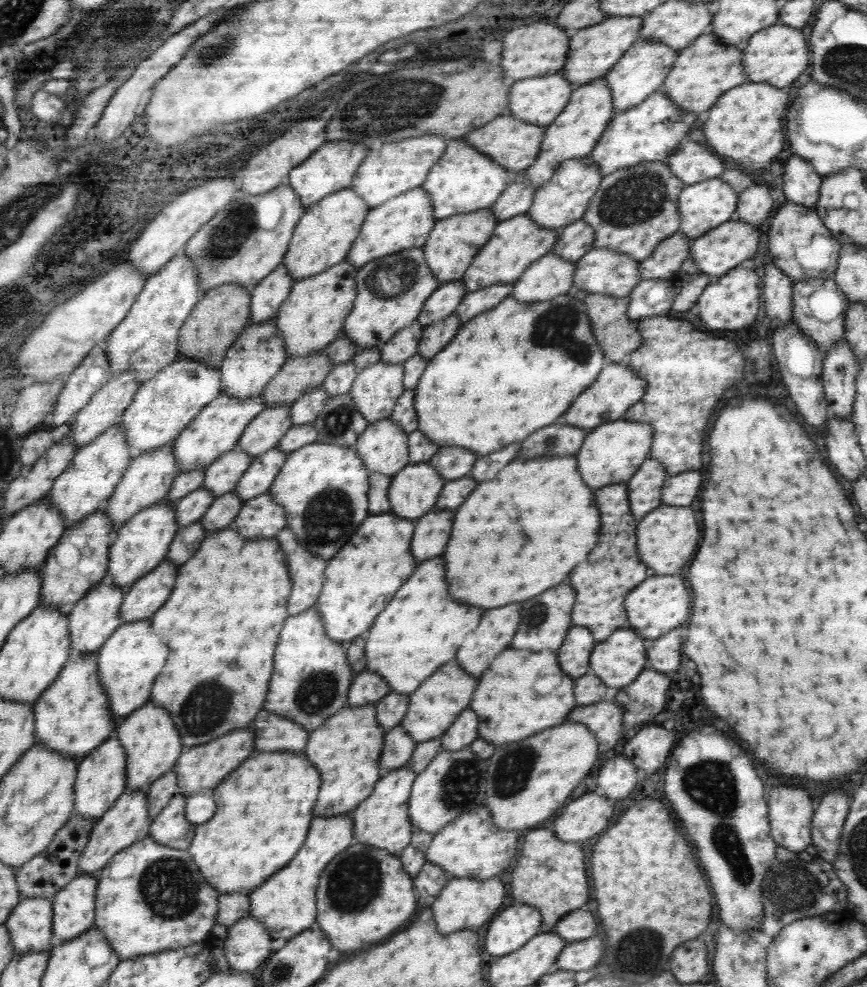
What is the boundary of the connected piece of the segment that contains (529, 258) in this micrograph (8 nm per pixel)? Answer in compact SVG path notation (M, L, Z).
M528 214L500 220L494 227L491 238L472 259L471 266L461 279L464 291L476 292L488 286L516 283L532 262L553 249L557 240L558 232L540 228Z

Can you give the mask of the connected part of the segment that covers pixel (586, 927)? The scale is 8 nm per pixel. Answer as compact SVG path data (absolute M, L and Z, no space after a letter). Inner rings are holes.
M572 910L570 914L563 916L553 930L567 944L590 938L596 932L594 916L586 910Z

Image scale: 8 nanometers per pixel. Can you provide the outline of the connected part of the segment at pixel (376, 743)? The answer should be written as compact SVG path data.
M347 704L309 734L304 756L308 756L322 778L314 816L347 816L372 794L376 782L381 778L379 759L386 732L376 720L374 705L352 708Z

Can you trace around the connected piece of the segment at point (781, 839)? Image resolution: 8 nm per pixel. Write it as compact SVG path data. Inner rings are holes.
M778 784L772 788L768 800L770 834L773 840L777 845L804 856L806 847L812 845L811 827L815 814L810 792L796 784Z

